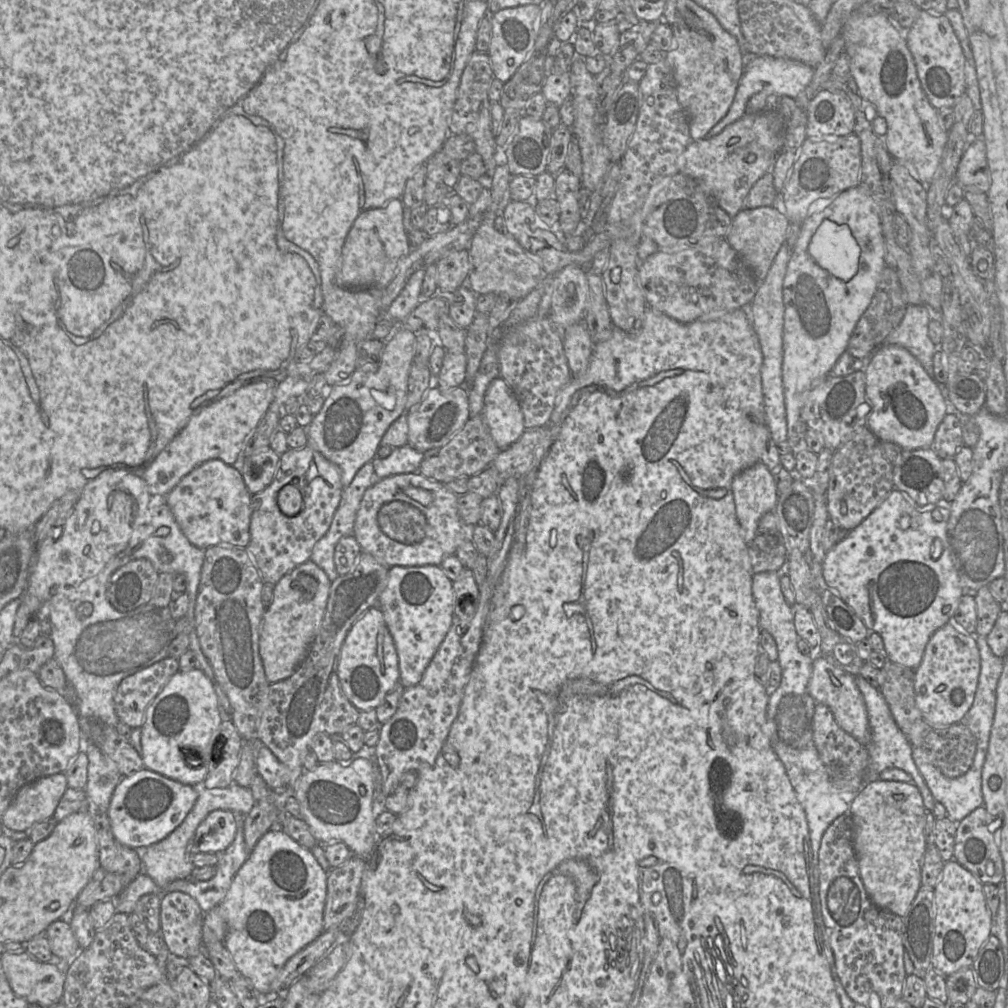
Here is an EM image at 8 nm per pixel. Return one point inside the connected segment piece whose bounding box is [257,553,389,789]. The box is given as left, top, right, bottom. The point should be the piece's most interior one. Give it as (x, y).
(311, 701)

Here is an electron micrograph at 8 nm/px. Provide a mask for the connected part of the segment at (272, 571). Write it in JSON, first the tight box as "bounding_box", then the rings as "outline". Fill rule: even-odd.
{"bounding_box":[245,445,342,585],"outline":[[[310,445],[299,449],[289,448],[280,455],[279,468],[273,481],[263,491],[252,495],[250,541],[245,548],[265,584],[275,585],[286,574],[310,560],[315,544],[331,525],[342,492],[338,467]],[[288,484],[295,485],[303,499],[301,511],[292,517],[284,515],[277,504],[279,491]]]}

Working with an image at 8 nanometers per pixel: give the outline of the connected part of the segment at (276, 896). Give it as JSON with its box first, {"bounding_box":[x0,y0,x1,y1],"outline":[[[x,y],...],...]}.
{"bounding_box":[219,830,327,995],"outline":[[[269,830],[250,852],[236,873],[231,886],[219,903],[226,924],[224,945],[238,971],[263,995],[270,995],[270,985],[285,963],[323,932],[327,894],[327,873],[310,849],[303,847],[283,830]]]}

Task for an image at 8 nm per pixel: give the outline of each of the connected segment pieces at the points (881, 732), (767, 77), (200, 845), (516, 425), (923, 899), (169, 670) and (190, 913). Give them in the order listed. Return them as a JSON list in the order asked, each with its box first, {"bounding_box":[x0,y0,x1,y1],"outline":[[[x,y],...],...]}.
[{"bounding_box":[854,674,936,810],"outline":[[[860,674],[854,678],[865,701],[871,732],[871,739],[866,746],[869,762],[868,767],[863,775],[863,786],[871,781],[879,779],[880,773],[887,768],[901,769],[911,775],[914,784],[917,786],[922,796],[924,806],[927,810],[932,810],[935,807],[936,800],[934,799],[932,793],[924,781],[923,776],[919,772],[913,760],[912,745],[899,729],[880,689],[878,686],[871,685]]]},{"bounding_box":[705,54,813,138],"outline":[[[746,54],[746,66],[734,100],[727,114],[707,133],[705,138],[718,135],[726,126],[740,119],[745,114],[746,105],[753,95],[762,92],[796,98],[808,86],[812,77],[813,68],[800,61]]]},{"bounding_box":[194,810,237,853],"outline":[[[215,810],[198,826],[194,848],[202,853],[222,853],[234,841],[237,831],[236,814],[229,810]]]},{"bounding_box":[482,377,526,451],"outline":[[[501,377],[493,379],[485,392],[482,416],[501,451],[514,444],[526,430],[518,399]]]},{"bounding_box":[903,885,935,977],"outline":[[[921,885],[903,918],[903,945],[914,964],[913,974],[923,977],[933,970],[933,937],[935,934],[934,888]]]},{"bounding_box":[114,657,178,729],"outline":[[[166,657],[124,678],[114,696],[114,709],[119,721],[132,729],[141,728],[147,707],[178,671],[178,659]]]},{"bounding_box":[161,891,204,959],"outline":[[[174,891],[162,894],[161,899],[161,936],[171,954],[188,959],[203,952],[204,912],[190,895]]]}]

